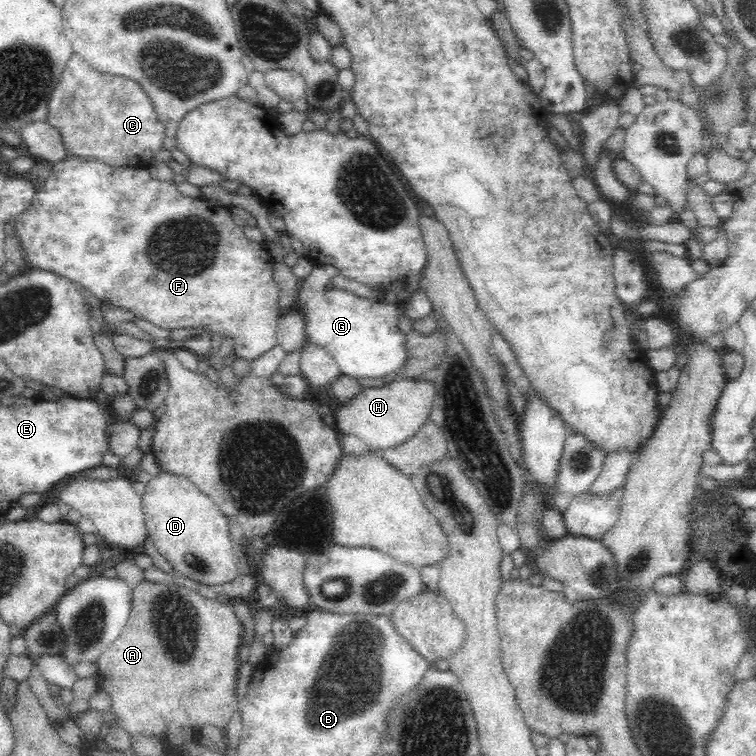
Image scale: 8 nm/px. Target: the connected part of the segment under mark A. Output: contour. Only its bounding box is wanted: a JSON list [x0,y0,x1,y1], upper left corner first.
[98,581,242,742]

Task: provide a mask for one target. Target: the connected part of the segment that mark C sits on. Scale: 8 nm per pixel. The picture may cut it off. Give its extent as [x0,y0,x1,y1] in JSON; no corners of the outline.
[48,51,163,166]

